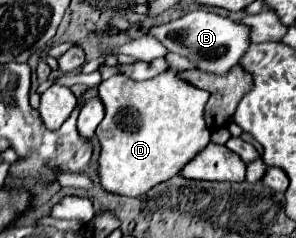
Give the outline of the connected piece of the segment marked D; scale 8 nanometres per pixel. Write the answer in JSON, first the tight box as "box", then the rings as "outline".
{"box":[96,68,210,196],"outline":[[[168,68],[166,72],[144,82],[136,82],[126,74],[114,74],[112,78],[100,84],[98,96],[104,102],[106,116],[96,128],[96,136],[102,146],[98,172],[100,172],[100,184],[108,192],[124,196],[142,196],[152,186],[176,176],[200,150],[204,150],[204,146],[208,146],[210,128],[206,126],[204,120],[204,106],[208,102],[208,92],[192,86],[190,82],[184,82],[180,74],[182,74],[180,70]]]}

